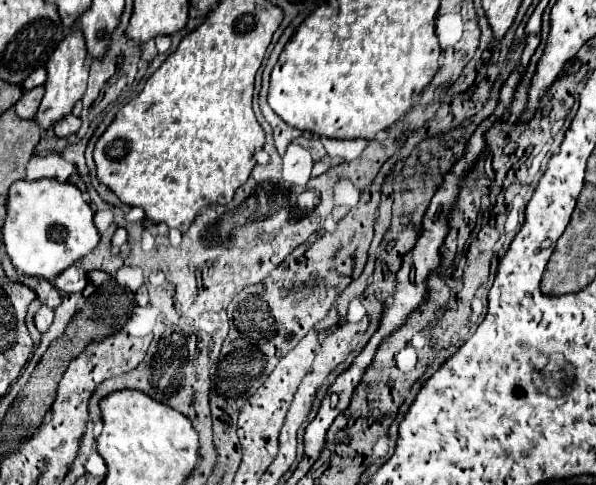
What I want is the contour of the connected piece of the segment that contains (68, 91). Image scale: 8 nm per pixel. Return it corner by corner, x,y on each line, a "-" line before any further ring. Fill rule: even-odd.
75,29
61,41
61,45
57,45
57,51
53,51
53,55
49,57
47,81
45,81
45,97
43,97
43,101
39,105
39,111
35,115
35,119
37,119
37,123
41,127
51,129
51,125
55,121
59,121
67,113
71,113
73,105
83,97
83,93
87,89
87,75
89,75
89,67
87,67
85,39
83,39
81,29

